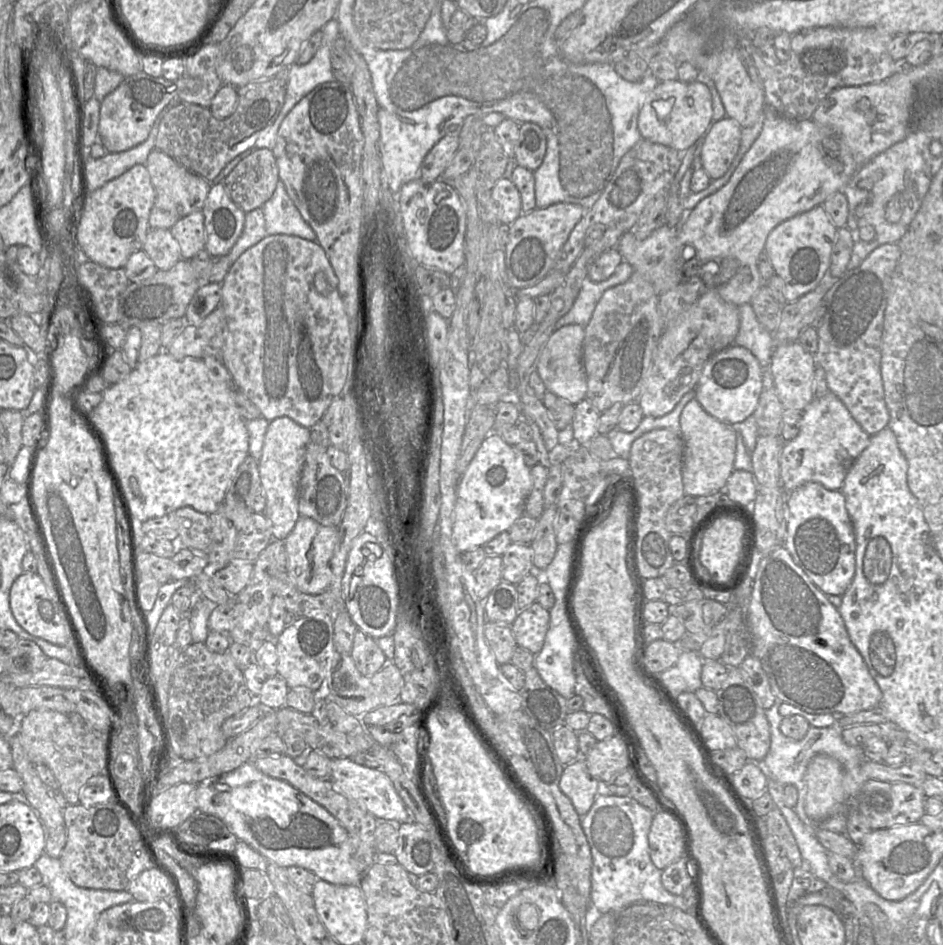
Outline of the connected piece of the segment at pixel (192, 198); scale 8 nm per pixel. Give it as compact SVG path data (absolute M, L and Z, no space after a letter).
M153 149L145 164L155 190L155 201L150 211L150 229L170 229L179 219L196 211L202 211L211 183L188 171L173 158L158 149Z

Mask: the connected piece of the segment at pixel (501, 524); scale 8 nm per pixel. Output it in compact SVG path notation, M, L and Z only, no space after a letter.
M491 432L461 475L453 510L453 543L459 552L482 547L524 515L526 499L532 489L532 478L519 451Z

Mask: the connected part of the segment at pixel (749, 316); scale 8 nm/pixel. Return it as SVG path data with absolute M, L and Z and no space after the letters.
M743 304L738 309L739 331L733 344L748 349L762 369L769 368L775 349L773 333L760 324L750 304Z

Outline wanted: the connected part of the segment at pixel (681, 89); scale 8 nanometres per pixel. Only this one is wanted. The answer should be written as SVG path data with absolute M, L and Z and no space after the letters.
M697 80L660 81L644 97L637 125L642 139L684 152L699 139L703 139L713 122L712 114L712 97L706 84Z

